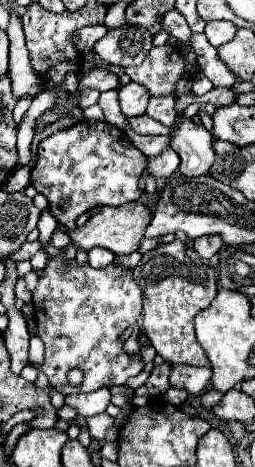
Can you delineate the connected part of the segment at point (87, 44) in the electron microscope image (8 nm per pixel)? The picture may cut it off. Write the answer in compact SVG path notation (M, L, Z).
M103 24L85 26L85 28L81 28L81 30L77 32L77 36L75 36L75 46L77 46L77 50L79 50L83 56L87 56L87 52L93 50L93 44L95 44L99 38L103 38L105 34L107 34L107 28L105 28Z

